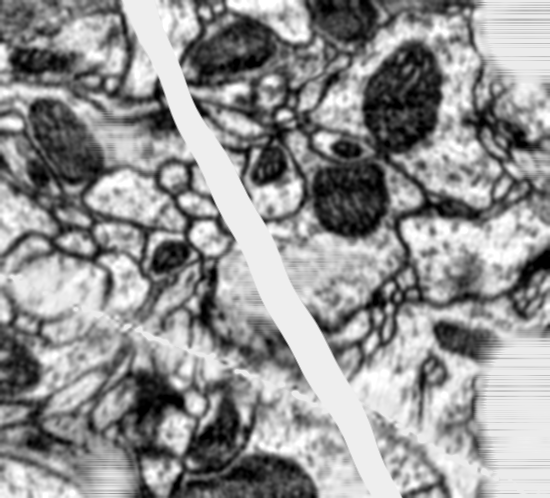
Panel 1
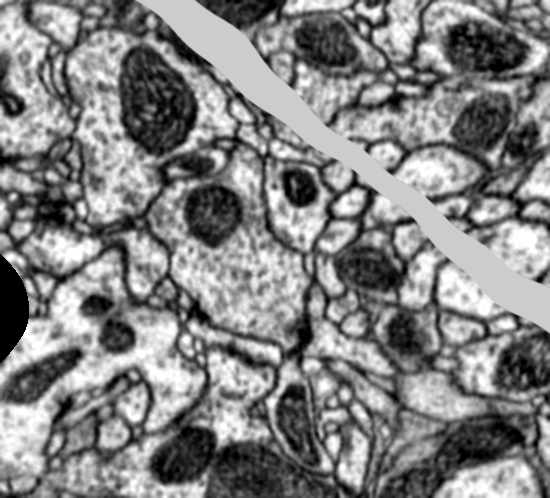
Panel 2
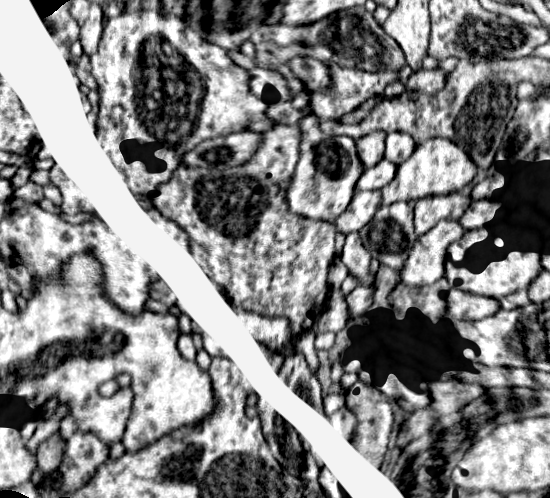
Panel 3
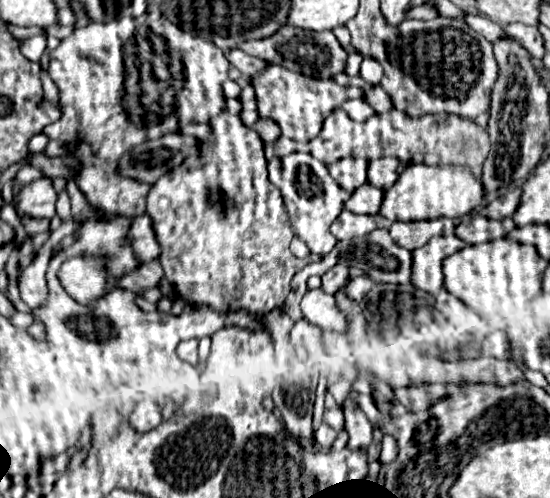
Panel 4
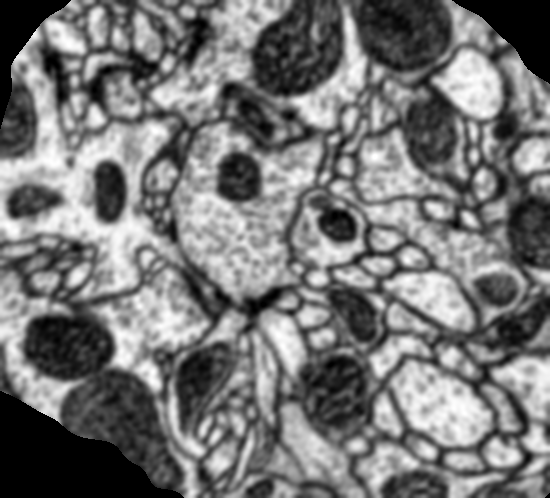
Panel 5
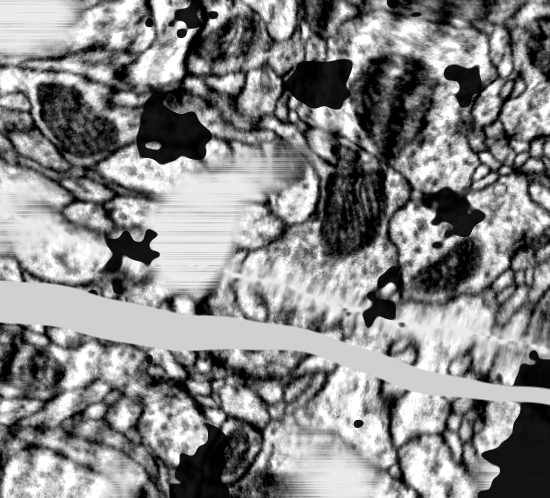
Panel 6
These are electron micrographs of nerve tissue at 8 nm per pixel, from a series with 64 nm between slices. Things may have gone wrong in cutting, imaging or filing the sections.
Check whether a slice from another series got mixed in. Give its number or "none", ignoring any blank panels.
none

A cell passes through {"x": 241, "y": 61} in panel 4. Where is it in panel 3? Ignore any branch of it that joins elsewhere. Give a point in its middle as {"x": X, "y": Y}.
{"x": 317, "y": 77}

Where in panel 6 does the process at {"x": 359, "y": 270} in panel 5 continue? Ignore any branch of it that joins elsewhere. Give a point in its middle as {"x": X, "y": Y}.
{"x": 251, "y": 227}

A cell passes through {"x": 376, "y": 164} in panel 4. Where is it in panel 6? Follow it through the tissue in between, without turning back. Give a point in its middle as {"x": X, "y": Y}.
{"x": 216, "y": 154}

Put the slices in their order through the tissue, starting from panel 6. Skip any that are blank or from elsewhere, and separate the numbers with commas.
6, 1, 3, 2, 5, 4

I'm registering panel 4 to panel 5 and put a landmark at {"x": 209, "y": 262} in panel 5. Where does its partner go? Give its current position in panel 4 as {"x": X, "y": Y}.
{"x": 242, "y": 305}

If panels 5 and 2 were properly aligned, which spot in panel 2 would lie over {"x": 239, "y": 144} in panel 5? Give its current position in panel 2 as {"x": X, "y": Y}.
{"x": 191, "y": 189}

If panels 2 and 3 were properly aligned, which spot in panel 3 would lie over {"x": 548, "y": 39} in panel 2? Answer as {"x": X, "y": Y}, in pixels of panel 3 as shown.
{"x": 542, "y": 27}

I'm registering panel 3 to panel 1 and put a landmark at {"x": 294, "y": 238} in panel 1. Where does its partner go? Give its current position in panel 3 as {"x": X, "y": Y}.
{"x": 292, "y": 241}

